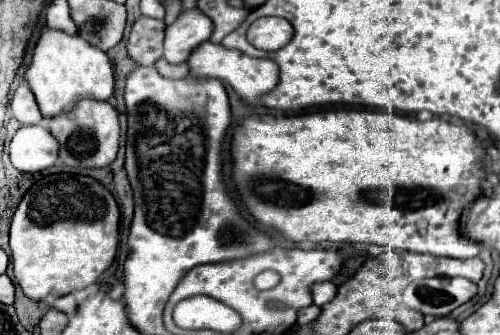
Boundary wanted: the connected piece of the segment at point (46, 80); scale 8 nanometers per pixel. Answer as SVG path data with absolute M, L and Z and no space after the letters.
M43 27L33 49L33 59L25 71L25 81L29 83L43 117L55 117L73 109L81 99L107 101L113 95L113 65L101 49L83 41L79 33L67 35L59 29Z

